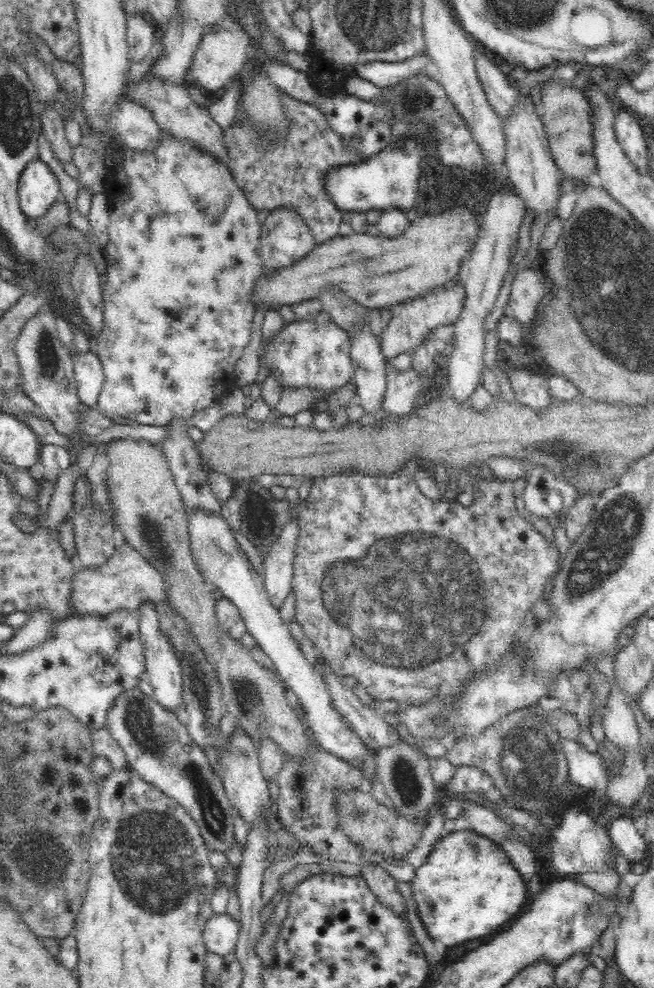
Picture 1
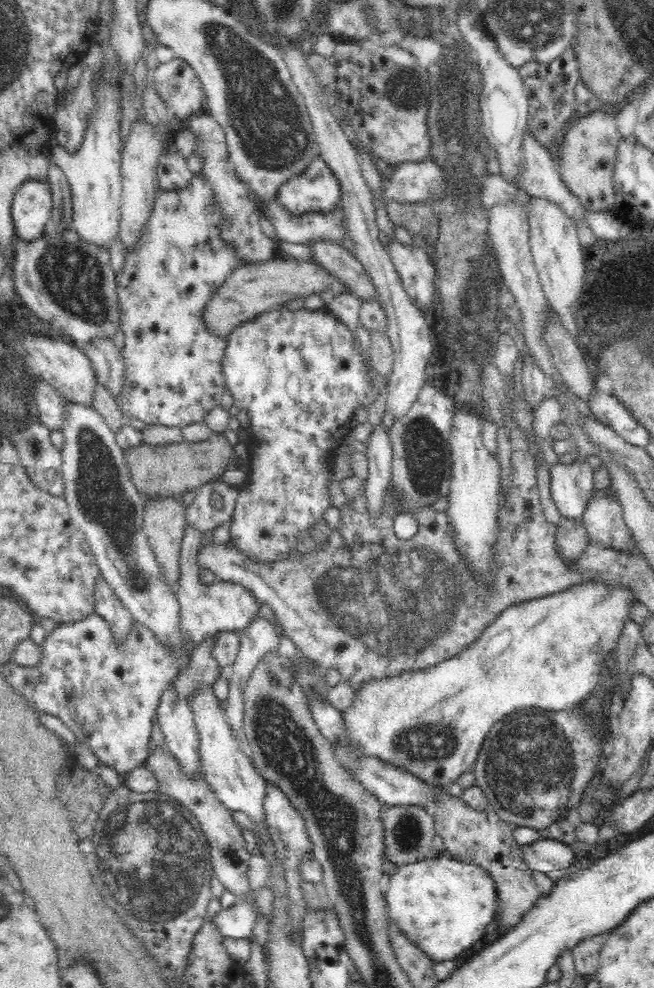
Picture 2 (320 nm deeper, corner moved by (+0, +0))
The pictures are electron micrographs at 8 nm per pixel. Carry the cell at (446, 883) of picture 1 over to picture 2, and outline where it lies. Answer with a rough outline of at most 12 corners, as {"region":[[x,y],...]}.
{"region":[[447,850],[400,865],[386,901],[434,961],[499,912],[492,874]]}

